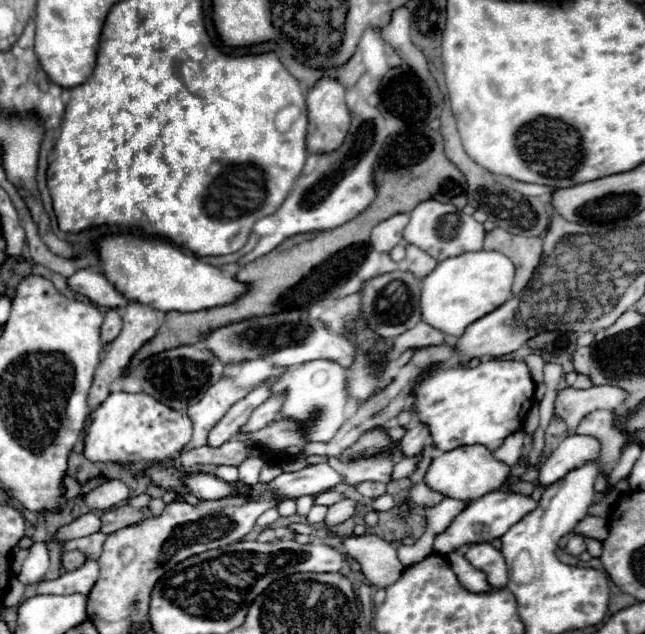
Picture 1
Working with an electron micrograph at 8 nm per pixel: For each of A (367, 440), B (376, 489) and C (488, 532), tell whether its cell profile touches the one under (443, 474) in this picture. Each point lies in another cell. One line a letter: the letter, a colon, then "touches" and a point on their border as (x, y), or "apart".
A: apart
B: apart
C: touches (486, 493)

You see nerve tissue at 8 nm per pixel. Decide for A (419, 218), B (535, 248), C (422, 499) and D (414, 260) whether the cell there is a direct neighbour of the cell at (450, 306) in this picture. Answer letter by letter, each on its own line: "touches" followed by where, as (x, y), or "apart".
A: touches (459, 254)
B: touches (512, 265)
C: apart
D: touches (430, 271)

